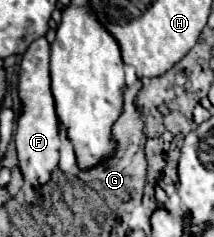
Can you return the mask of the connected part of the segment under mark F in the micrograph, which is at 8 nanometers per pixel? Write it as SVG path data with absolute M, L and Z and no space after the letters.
M46 38L34 40L26 54L22 56L20 66L20 80L18 80L18 98L22 104L22 112L16 122L16 148L18 148L18 162L24 178L38 186L46 184L52 170L58 166L60 158L60 122L56 114L56 104L50 88L50 68L48 68L48 54L50 44Z

